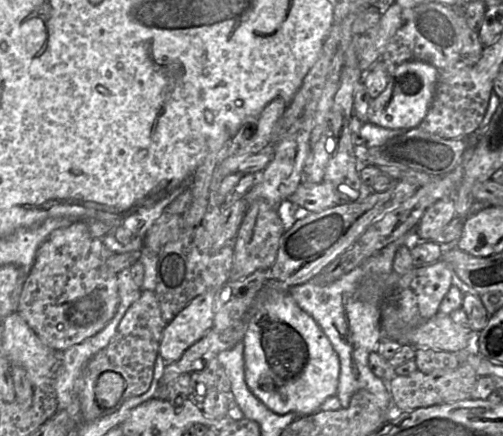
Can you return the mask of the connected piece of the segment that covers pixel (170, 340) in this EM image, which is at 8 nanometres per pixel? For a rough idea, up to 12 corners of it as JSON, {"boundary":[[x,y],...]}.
{"boundary":[[216,291],[191,301],[165,326],[166,364],[213,327]]}

